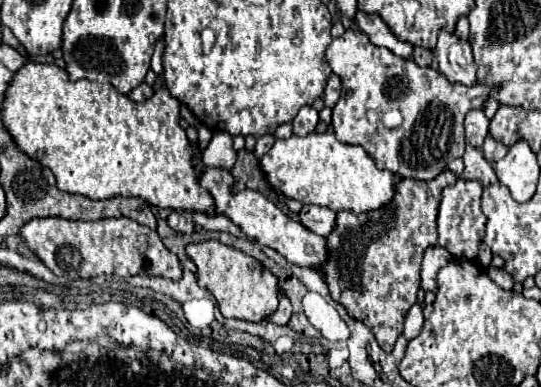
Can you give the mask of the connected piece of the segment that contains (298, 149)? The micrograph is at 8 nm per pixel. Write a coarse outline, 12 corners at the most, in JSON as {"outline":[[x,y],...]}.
{"outline":[[329,131],[275,139],[261,157],[285,197],[367,213],[397,175]]}

